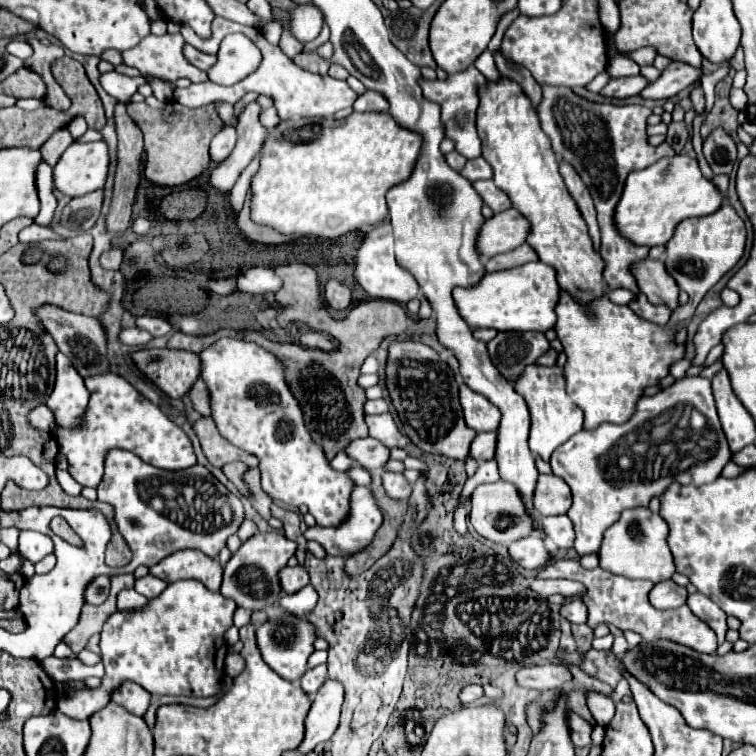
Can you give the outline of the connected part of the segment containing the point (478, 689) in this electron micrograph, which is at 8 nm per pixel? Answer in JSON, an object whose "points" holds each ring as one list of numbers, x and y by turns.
{"points":[[469,685,469,687,465,687,465,689,461,691,461,695,459,695,461,703,473,703,473,701,477,701,479,697,483,697,483,687,481,687,481,685]]}

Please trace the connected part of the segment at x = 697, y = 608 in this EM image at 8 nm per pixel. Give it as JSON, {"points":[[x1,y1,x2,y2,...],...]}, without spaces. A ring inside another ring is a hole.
{"points":[[701,593,689,595,687,605,701,621,705,621,717,633,717,639,719,639,719,645,721,645,725,641,725,635,727,635,727,629,729,629,727,627,727,615,709,597,705,597]]}

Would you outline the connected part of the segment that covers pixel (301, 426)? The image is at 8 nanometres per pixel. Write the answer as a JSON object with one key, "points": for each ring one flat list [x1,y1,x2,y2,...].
{"points":[[225,337,213,343,213,347,205,349,201,355,203,361,203,373,201,379,207,383,210,393,213,419,217,423,217,429,221,435,227,435,233,445,253,453,259,457,259,469,261,469,261,485,267,495,271,495,275,501,283,501,285,505,299,507,307,505,309,513,317,519,317,525,321,527,339,527,347,515,349,515,349,499,355,483,349,479,347,473,335,471,329,465,329,459,325,457,325,451,321,445,317,445,305,425,305,415,299,407,299,401,291,393,287,381,285,381,285,367,279,357,265,351,259,345,252,342,231,339,227,337,227,351,225,351]]}

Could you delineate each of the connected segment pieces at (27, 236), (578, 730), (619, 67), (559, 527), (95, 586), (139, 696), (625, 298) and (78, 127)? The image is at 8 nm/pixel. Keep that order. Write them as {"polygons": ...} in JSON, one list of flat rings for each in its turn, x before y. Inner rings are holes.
{"polygons":[[[35,223,25,227,21,233,19,233,19,241,21,243,35,243,35,241,43,241,43,239,61,240,63,239,52,229,45,229,45,227,37,227]],[[571,709,567,711,567,727,569,727,571,741,575,747,589,747,591,745,593,725,589,721,585,721,583,717,579,717,577,713,573,713]],[[615,55,615,59,609,61,607,71,609,71,611,77,625,77,625,75,639,75,641,67,631,57]],[[557,515,557,517,543,517,541,519,541,529,545,535,563,549,573,547,575,541,575,531,573,531,573,521,567,515]],[[99,575,89,583,89,587,85,591,85,599,91,605,101,605,107,597,109,597,109,577]],[[126,681,117,691,113,691,113,699,111,701,121,703,127,709,141,709,141,713,145,713,149,703,151,703,151,695,147,691,143,691,139,685]],[[619,288,608,293,609,299,618,305,627,305,634,298,634,294,626,289]],[[77,117,77,119,67,127,67,131,71,133,73,141,77,141,77,139,83,137,83,133,87,131,87,123,85,123,85,119,83,119,83,117]]]}

